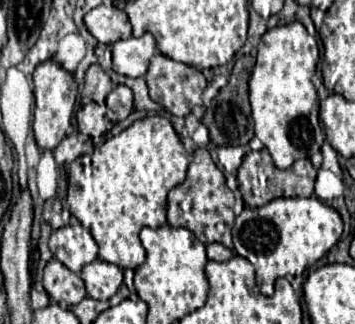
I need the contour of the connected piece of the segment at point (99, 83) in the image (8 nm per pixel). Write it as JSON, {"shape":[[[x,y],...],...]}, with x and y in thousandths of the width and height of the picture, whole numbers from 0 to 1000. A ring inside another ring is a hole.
{"shape":[[[256,201],[237,238],[228,330],[254,315],[299,324],[301,287],[313,284],[324,269],[327,262],[313,256],[313,238],[279,201]]]}

